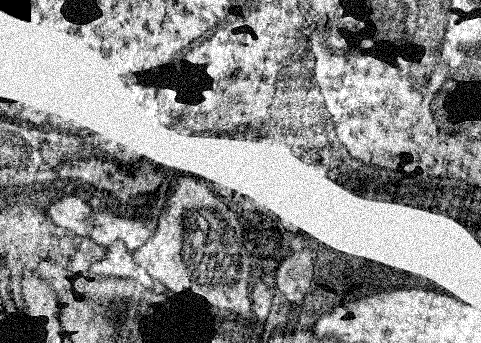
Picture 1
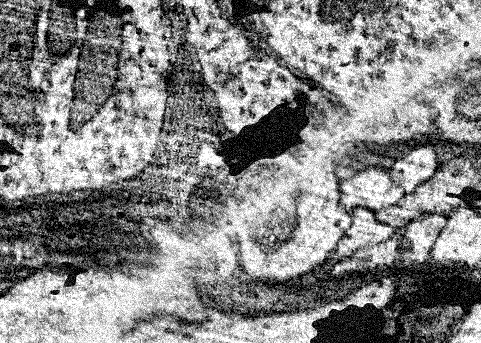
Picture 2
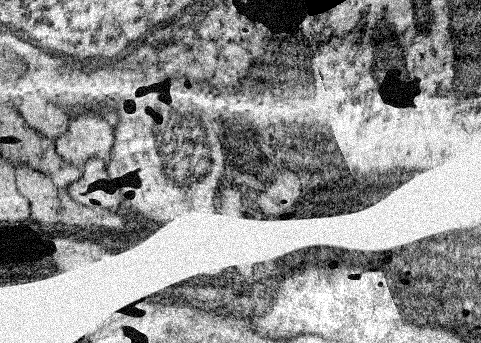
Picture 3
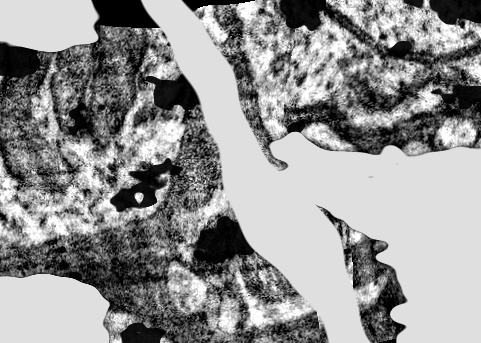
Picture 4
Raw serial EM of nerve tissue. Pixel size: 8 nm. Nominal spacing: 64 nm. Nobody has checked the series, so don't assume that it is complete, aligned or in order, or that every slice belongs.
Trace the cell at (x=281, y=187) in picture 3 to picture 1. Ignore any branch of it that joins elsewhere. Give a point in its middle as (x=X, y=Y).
(x=293, y=276)

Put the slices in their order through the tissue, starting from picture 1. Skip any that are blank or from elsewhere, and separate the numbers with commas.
1, 4, 2, 3

